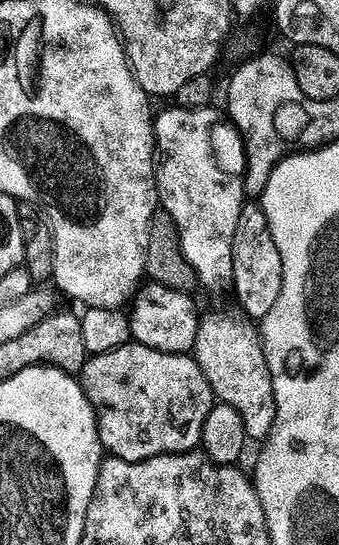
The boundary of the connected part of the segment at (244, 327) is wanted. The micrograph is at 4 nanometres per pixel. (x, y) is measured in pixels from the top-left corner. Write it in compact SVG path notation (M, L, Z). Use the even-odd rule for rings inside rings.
M213 310L210 314L202 313L197 323L197 339L191 351L199 368L203 368L203 376L207 376L207 384L211 384L213 397L217 402L226 402L239 416L243 416L246 439L264 440L271 432L275 420L275 396L269 375L269 365L261 347L261 336L254 319L241 312L228 314L225 310Z

